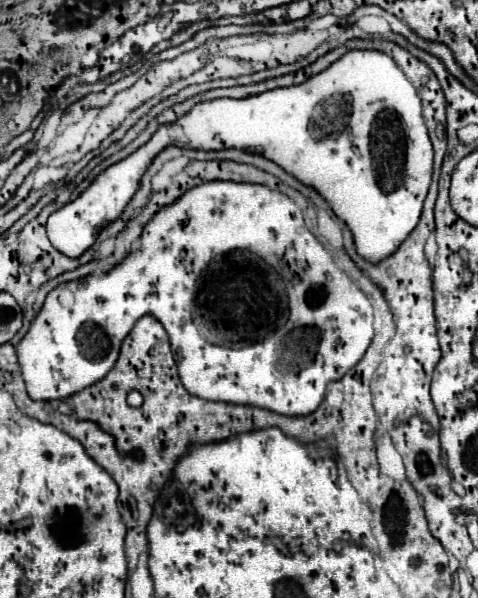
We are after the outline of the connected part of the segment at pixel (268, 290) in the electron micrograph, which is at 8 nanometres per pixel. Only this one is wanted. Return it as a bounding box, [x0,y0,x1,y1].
[16,180,374,416]

